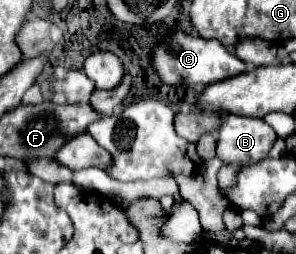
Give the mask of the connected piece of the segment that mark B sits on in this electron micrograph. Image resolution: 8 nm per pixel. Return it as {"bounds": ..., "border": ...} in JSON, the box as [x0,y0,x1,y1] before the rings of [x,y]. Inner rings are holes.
{"bounds":[216,115,278,169],"border":[[[238,115],[222,117],[224,123],[218,131],[216,147],[216,155],[222,159],[222,163],[244,169],[268,159],[268,153],[278,135],[264,119]]]}

